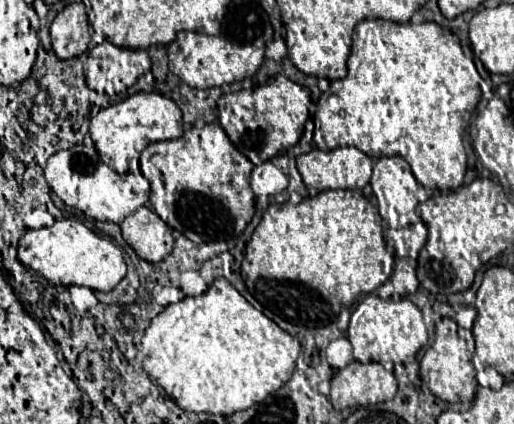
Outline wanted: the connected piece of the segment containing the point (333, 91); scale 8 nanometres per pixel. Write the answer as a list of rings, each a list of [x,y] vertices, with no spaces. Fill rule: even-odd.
[[[365,19],[355,25],[347,67],[347,77],[331,81],[331,89],[319,97],[313,116],[315,146],[320,150],[333,150],[353,145],[373,159],[399,155],[411,165],[415,179],[423,187],[439,191],[461,187],[468,169],[463,133],[481,99],[481,77],[473,61],[465,59],[459,39],[437,23],[403,25],[383,19]]]

